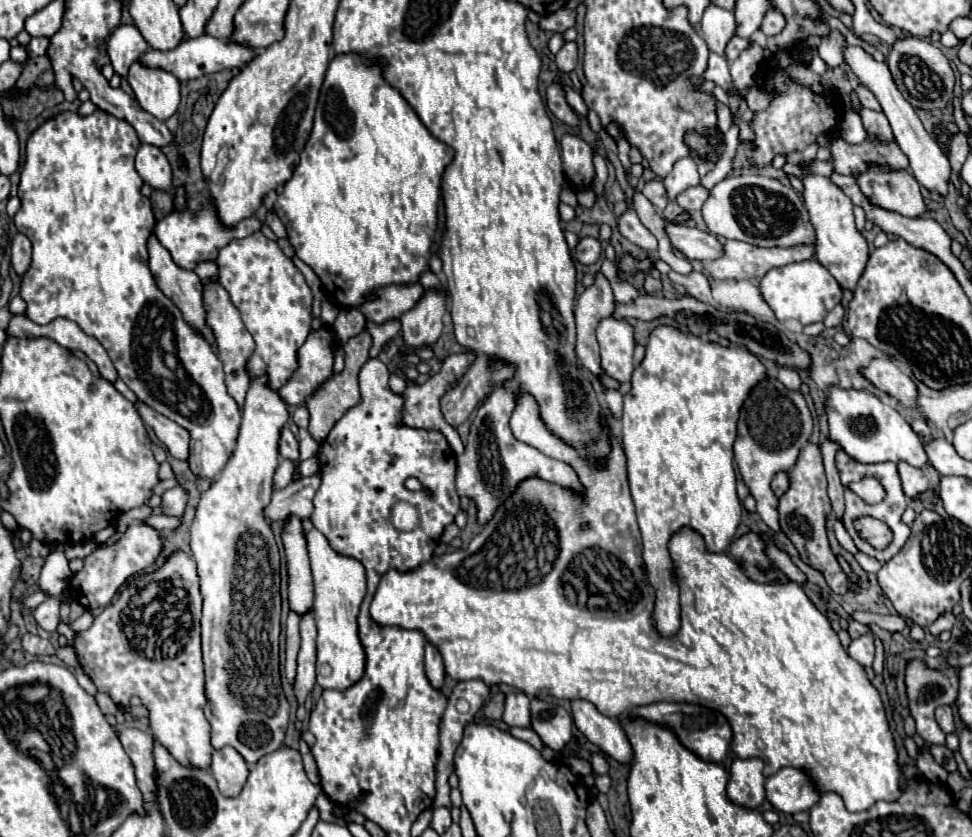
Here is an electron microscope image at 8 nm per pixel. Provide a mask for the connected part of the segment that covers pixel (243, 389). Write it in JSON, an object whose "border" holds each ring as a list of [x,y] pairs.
{"border":[[[205,261],[205,263],[199,263],[195,273],[199,275],[201,283],[203,283],[203,299],[205,299],[205,307],[207,307],[207,323],[209,327],[213,329],[215,333],[215,339],[217,339],[217,347],[219,347],[219,359],[225,367],[225,383],[227,383],[227,391],[229,395],[237,401],[239,409],[241,405],[245,403],[245,395],[249,391],[249,377],[247,377],[247,371],[245,371],[245,361],[249,359],[249,355],[253,353],[253,337],[251,333],[245,329],[241,317],[239,317],[239,311],[235,309],[235,305],[231,303],[227,291],[215,281],[217,279],[217,265],[211,263],[211,261]]]}

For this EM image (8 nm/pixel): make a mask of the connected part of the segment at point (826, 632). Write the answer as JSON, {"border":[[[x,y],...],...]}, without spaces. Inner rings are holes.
{"border":[[[523,395],[517,401],[517,407],[513,411],[511,417],[511,429],[513,435],[523,441],[533,445],[535,449],[543,451],[549,457],[561,459],[565,463],[569,463],[583,487],[587,489],[587,497],[585,501],[581,501],[581,497],[569,489],[561,489],[557,485],[545,483],[541,479],[527,479],[523,481],[517,491],[513,493],[513,497],[509,497],[495,513],[495,517],[483,527],[481,535],[477,535],[467,549],[459,549],[459,551],[449,551],[443,555],[433,555],[427,563],[419,565],[413,571],[397,571],[391,569],[381,577],[381,583],[375,591],[375,597],[371,601],[371,617],[379,627],[401,627],[401,629],[415,629],[421,631],[427,639],[427,643],[435,645],[439,649],[439,653],[443,655],[443,663],[445,663],[445,671],[451,679],[455,681],[469,681],[469,679],[481,679],[485,681],[489,687],[495,685],[511,685],[517,687],[519,691],[531,695],[531,697],[557,697],[557,699],[587,699],[591,701],[603,715],[607,717],[617,717],[623,711],[631,711],[633,707],[641,707],[641,705],[649,705],[655,701],[677,701],[677,703],[699,703],[711,709],[719,709],[727,719],[729,725],[733,729],[733,743],[731,749],[735,751],[737,757],[745,759],[745,757],[761,757],[761,761],[765,763],[765,777],[777,773],[781,767],[795,767],[795,769],[803,769],[811,783],[815,785],[815,789],[819,793],[827,793],[827,791],[835,791],[843,797],[847,811],[865,811],[869,809],[873,803],[877,801],[897,801],[897,797],[903,793],[907,777],[903,773],[903,767],[899,765],[899,757],[897,757],[897,749],[895,749],[895,741],[893,741],[893,733],[889,729],[889,721],[885,715],[885,707],[881,701],[879,691],[873,687],[873,683],[869,681],[865,669],[861,665],[857,665],[857,661],[853,661],[847,651],[843,649],[843,645],[839,643],[837,633],[833,631],[829,619],[811,603],[811,599],[805,595],[805,591],[789,581],[787,585],[765,585],[765,583],[753,583],[749,581],[743,571],[739,569],[739,563],[731,557],[727,557],[725,553],[709,553],[705,549],[703,537],[691,529],[681,529],[677,535],[673,535],[673,539],[669,541],[669,551],[671,557],[677,565],[677,573],[681,577],[681,629],[675,637],[671,639],[661,639],[651,623],[651,611],[653,611],[653,601],[655,601],[655,591],[653,587],[647,583],[645,579],[645,571],[643,571],[643,559],[641,559],[641,537],[639,537],[639,527],[637,527],[637,519],[635,519],[635,509],[633,509],[633,501],[629,495],[629,485],[627,485],[627,477],[625,477],[625,453],[619,449],[619,445],[615,441],[613,443],[613,451],[611,457],[607,461],[607,469],[599,471],[593,469],[587,461],[583,461],[577,451],[573,451],[571,447],[567,447],[563,441],[559,441],[557,437],[553,437],[549,433],[549,429],[543,425],[543,421],[539,419],[539,407],[535,403],[535,399],[531,395]],[[599,547],[605,553],[611,553],[617,556],[617,559],[629,569],[627,575],[621,575],[621,581],[613,583],[613,591],[583,591],[577,593],[573,589],[573,583],[569,581],[569,565],[575,561],[575,557],[579,553],[583,553],[585,549],[593,549]]]}

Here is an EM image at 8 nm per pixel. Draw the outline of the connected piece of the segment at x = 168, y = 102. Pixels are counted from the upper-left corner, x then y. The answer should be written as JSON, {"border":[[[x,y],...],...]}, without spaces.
{"border":[[[133,63],[127,75],[135,101],[159,121],[167,121],[179,107],[179,79],[161,69],[147,69]]]}

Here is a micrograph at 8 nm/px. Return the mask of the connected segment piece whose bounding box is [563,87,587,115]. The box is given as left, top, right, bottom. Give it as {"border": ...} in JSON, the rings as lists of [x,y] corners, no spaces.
{"border":[[[565,87],[563,91],[565,91],[565,97],[567,97],[567,103],[569,103],[577,113],[585,115],[585,113],[587,113],[587,105],[583,103],[583,97],[581,97],[577,91],[573,91],[571,87]]]}

